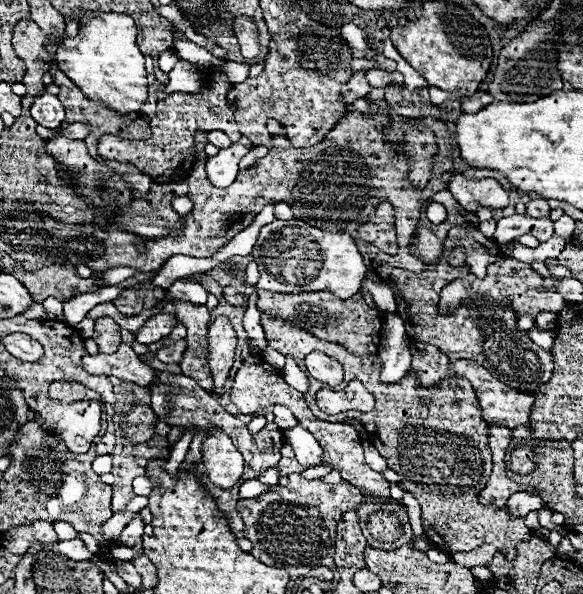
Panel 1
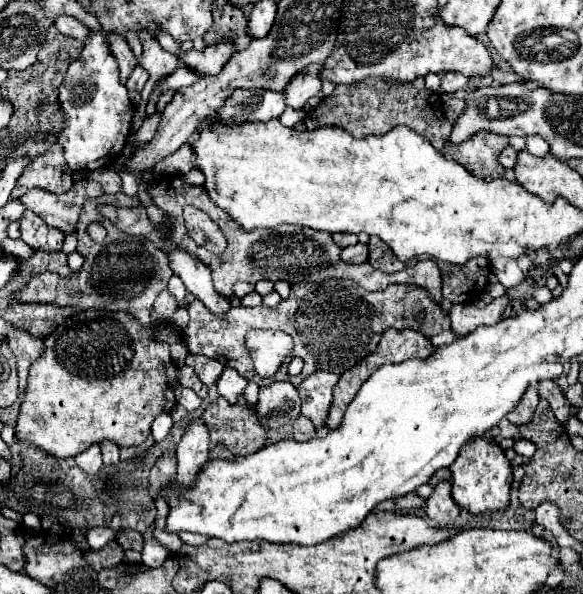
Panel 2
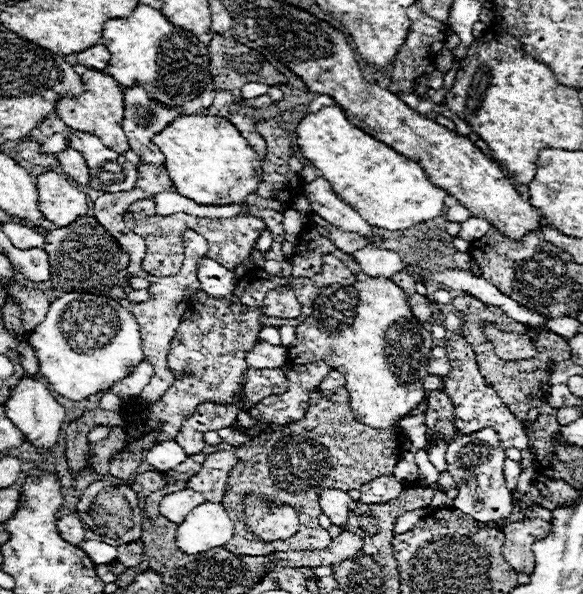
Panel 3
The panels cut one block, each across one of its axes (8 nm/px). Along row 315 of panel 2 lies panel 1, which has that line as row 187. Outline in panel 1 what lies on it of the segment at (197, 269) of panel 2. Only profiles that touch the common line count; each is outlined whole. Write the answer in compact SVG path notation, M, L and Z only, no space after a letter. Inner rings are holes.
M242 136L238 144L232 144L230 148L220 150L216 156L208 156L206 158L206 174L212 182L212 186L220 186L220 188L230 186L238 176L240 158L250 148L252 148L252 144L248 142L248 138Z

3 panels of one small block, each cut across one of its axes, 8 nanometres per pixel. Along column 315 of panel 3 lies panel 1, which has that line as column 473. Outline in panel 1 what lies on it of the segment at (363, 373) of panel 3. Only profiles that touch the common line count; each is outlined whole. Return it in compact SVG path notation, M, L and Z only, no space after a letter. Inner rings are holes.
M478 230L470 232L450 232L448 242L444 244L444 252L448 254L454 250L452 246L462 246L466 248L466 254L472 254L474 260L466 260L464 268L452 268L446 258L442 258L436 264L428 264L428 268L420 274L406 272L402 268L394 268L388 264L382 264L376 268L378 276L386 280L388 274L388 284L394 288L396 296L396 312L398 316L406 322L406 334L424 344L434 344L438 346L452 362L454 360L472 360L482 364L486 370L490 370L498 380L512 388L520 388L522 392L536 392L540 384L546 384L552 376L552 354L548 350L542 350L540 346L534 346L530 338L526 336L524 330L516 328L516 314L510 304L500 304L494 300L466 300L458 312L450 316L440 316L438 314L438 300L440 300L440 290L452 282L458 276L464 274L474 274L474 276L484 276L486 266L496 262L500 258L500 248L494 240L484 238L478 234ZM474 262L474 270L470 264Z

